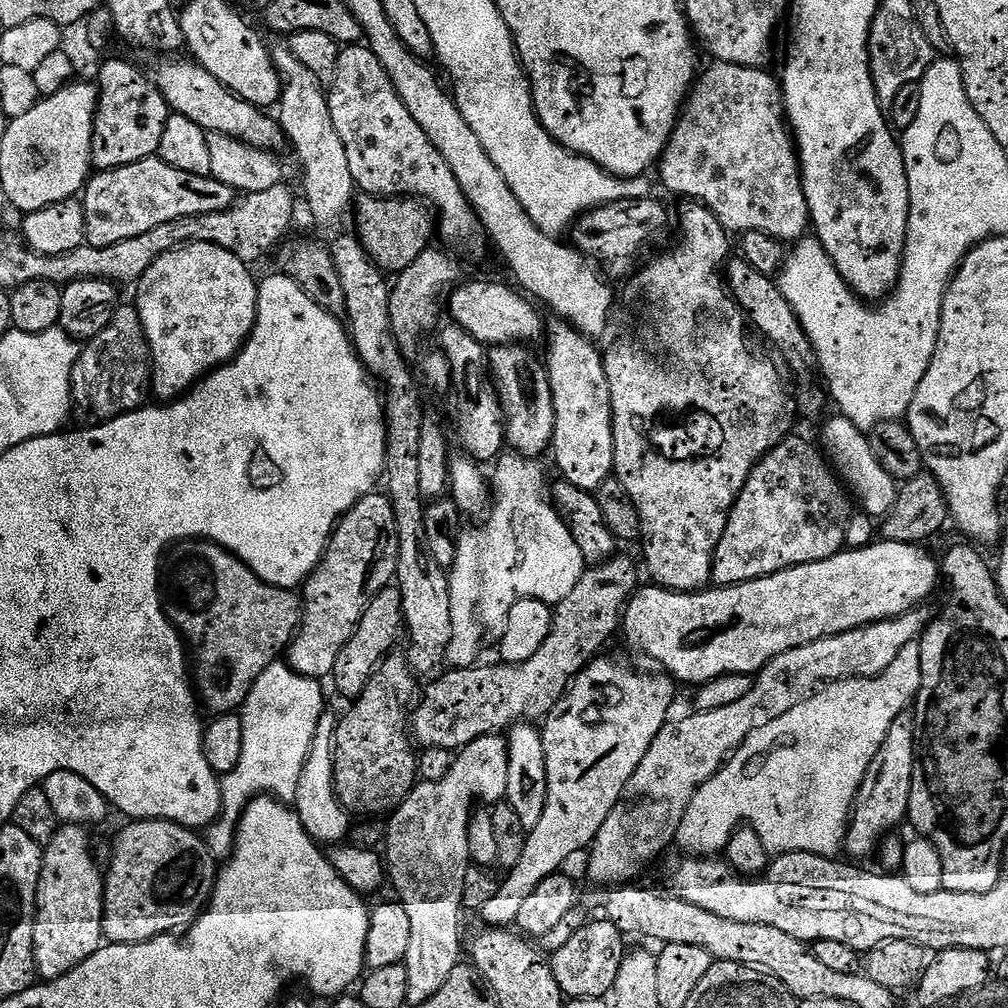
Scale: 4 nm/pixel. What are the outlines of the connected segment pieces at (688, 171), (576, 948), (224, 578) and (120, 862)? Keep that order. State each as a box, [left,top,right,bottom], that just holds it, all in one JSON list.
[[660,62,810,242],[550,918,626,1000],[160,540,304,716],[104,820,218,944]]

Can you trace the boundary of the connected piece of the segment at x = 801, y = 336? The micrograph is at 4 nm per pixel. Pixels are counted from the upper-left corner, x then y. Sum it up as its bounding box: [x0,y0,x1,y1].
[726,258,817,372]

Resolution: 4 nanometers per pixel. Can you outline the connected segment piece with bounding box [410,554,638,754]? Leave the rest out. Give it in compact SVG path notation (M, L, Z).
M617 554L611 560L585 567L582 578L578 578L574 590L570 590L570 594L566 594L566 598L562 598L562 602L555 605L546 642L542 642L542 646L538 646L538 651L526 658L526 662L496 662L496 665L481 663L470 668L452 668L445 676L437 675L431 681L433 684L425 690L424 697L420 701L417 699L411 709L411 739L421 749L441 748L455 754L483 736L500 734L525 722L543 721L552 713L554 706L558 706L564 691L572 685L573 678L603 653L600 651L603 650L604 643L615 630L617 633L622 622L624 606L632 599L637 588L636 564L628 556Z

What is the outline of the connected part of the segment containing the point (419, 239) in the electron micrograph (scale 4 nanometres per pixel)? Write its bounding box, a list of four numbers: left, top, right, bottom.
[354,194,434,274]

